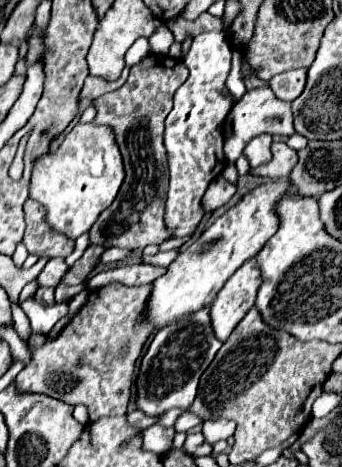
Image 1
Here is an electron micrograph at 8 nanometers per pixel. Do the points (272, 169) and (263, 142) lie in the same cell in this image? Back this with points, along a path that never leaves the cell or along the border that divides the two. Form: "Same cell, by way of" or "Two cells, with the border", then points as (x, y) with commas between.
Two cells, with the border (251, 167), (260, 166), (261, 164), (264, 164), (265, 162), (271, 160), (272, 142)

